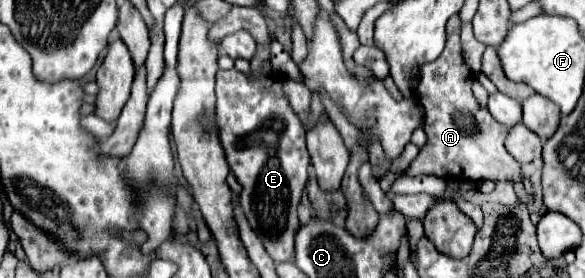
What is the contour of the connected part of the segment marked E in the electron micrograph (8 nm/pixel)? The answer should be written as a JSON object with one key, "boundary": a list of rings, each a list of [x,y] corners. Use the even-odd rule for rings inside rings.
{"boundary":[[[258,46],[258,54],[250,62],[254,70],[252,76],[242,74],[236,68],[218,70],[216,120],[230,170],[244,186],[240,194],[242,210],[270,258],[274,262],[286,262],[294,254],[294,234],[300,228],[296,208],[308,180],[310,156],[302,122],[286,102],[282,80],[262,72],[262,62],[268,58],[270,52],[264,46]]]}

